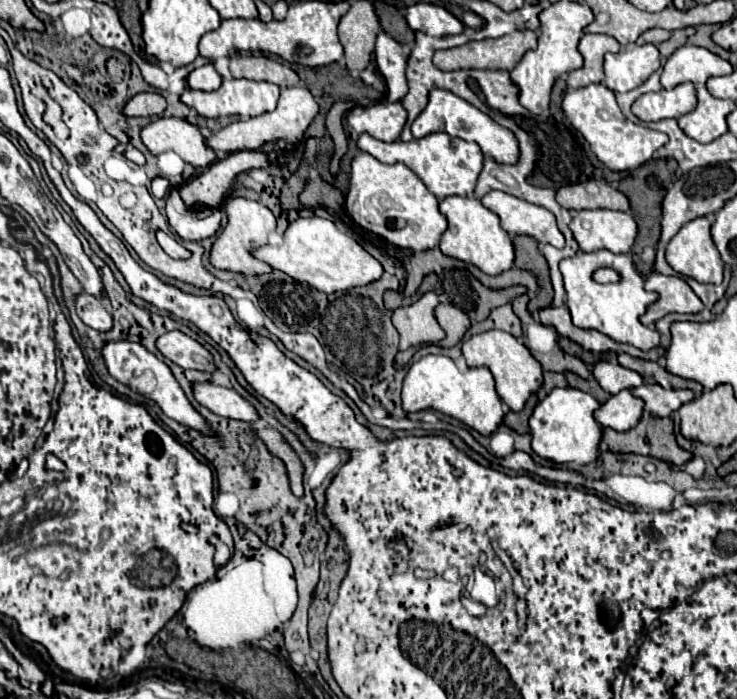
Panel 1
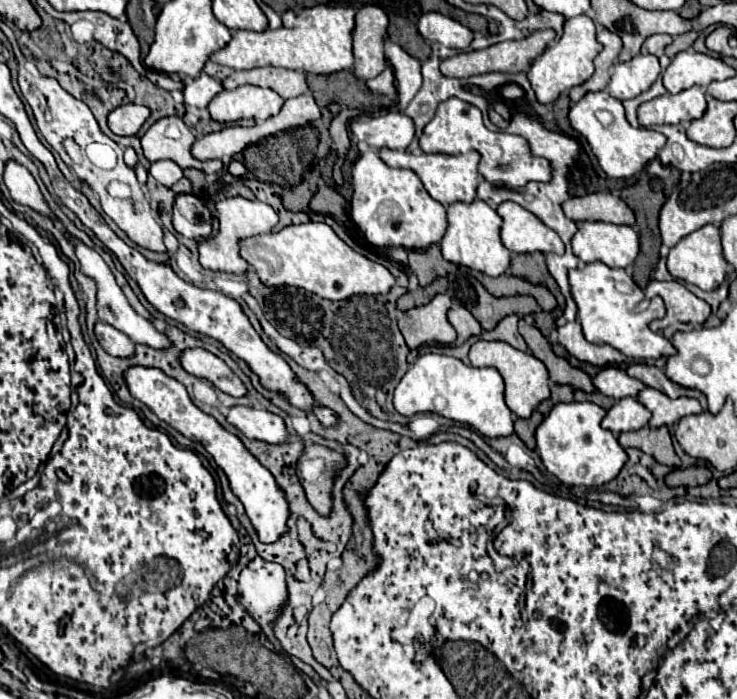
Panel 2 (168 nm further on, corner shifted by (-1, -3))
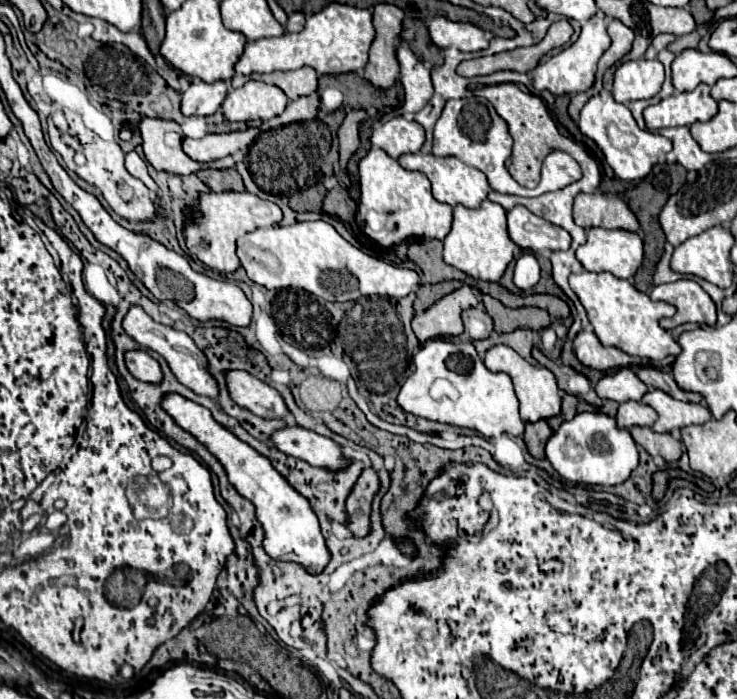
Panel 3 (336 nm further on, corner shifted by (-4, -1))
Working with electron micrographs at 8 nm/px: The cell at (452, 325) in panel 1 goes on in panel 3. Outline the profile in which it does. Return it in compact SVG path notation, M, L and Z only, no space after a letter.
M472 307L462 313L462 321L466 331L460 335L462 341L474 341L474 339L486 339L492 333L492 319L482 307Z

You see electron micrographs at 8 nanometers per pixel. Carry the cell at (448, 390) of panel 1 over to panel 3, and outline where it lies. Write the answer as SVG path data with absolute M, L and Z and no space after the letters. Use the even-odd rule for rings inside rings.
M430 339L422 343L420 351L414 355L414 365L416 371L408 377L398 393L398 405L406 413L456 427L476 429L484 437L524 433L524 421L518 415L518 399L514 395L510 377L506 373L488 371L471 341L454 343L448 339ZM452 355L468 359L470 367L462 371L450 369L448 359Z

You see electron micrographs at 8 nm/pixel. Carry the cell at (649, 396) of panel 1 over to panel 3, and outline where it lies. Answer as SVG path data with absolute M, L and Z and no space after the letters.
M652 387L642 397L642 403L650 405L658 413L658 419L652 425L652 429L658 433L668 433L672 429L682 429L686 425L700 425L712 417L708 407L700 403L676 401L668 393L660 389L652 389Z

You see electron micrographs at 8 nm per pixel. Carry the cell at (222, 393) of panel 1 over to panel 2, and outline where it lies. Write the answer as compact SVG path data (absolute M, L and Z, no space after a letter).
M233 407L227 415L227 421L235 425L245 437L257 439L269 445L283 445L289 443L291 435L287 433L285 421L279 415L257 407Z

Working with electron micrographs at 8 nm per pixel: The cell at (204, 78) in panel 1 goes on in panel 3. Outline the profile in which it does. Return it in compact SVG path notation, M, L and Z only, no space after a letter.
M194 79L190 87L182 93L182 113L184 115L212 115L224 101L228 85L224 81L204 83Z

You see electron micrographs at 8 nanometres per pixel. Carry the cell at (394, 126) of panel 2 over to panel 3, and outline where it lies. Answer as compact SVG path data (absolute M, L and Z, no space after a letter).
M394 117L376 127L370 137L374 147L384 149L390 157L398 159L402 153L416 153L424 143L424 129L410 117Z

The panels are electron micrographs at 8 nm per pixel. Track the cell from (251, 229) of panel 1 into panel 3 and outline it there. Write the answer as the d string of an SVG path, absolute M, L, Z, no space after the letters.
M228 191L228 193L206 193L206 195L200 195L200 205L198 205L198 211L202 213L200 219L192 221L192 223L186 223L184 227L184 237L186 237L186 245L190 249L190 253L194 253L204 265L208 265L210 269L216 269L220 273L232 273L240 267L240 259L236 255L236 239L244 233L250 233L258 227L270 227L270 225L276 225L282 221L282 211L278 205L274 205L272 201L264 201L248 191L244 193L234 193L234 191Z

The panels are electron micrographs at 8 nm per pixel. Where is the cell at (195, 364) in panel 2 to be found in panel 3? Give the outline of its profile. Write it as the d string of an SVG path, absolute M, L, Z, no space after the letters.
M226 369L226 387L232 401L258 417L282 419L288 409L280 393L242 369Z

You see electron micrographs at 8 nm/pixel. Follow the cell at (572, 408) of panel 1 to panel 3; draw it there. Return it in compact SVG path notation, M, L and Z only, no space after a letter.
M584 411L584 413L576 413L570 421L564 421L558 427L558 431L552 433L552 437L546 443L546 457L552 463L552 467L558 471L558 475L572 481L572 483L608 487L608 485L624 483L630 477L630 473L638 465L638 447L626 429L616 427L614 417L600 413L600 411Z

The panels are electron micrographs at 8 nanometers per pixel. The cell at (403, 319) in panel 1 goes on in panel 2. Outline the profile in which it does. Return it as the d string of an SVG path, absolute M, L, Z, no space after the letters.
M435 295L427 305L405 311L399 317L399 329L409 345L417 349L423 343L443 343L451 345L457 337L453 325L447 321L447 311L453 299L449 295Z

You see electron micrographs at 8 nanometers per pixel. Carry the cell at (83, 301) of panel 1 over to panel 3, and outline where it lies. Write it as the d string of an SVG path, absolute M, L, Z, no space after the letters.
M130 349L124 353L124 361L128 371L140 379L140 381L148 381L148 383L158 383L162 379L160 373L160 365L156 359L152 359L144 349Z

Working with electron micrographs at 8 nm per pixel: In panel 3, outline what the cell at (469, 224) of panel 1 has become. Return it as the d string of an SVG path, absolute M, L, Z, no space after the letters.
M484 201L480 209L468 209L464 205L454 207L452 229L444 239L444 261L466 275L482 281L500 281L508 263L514 259L516 245L506 231L506 211L492 201Z

